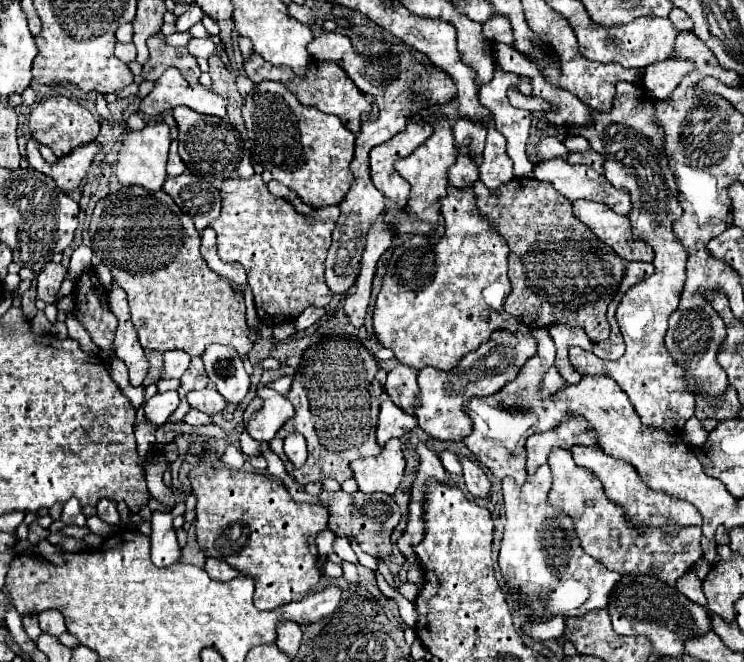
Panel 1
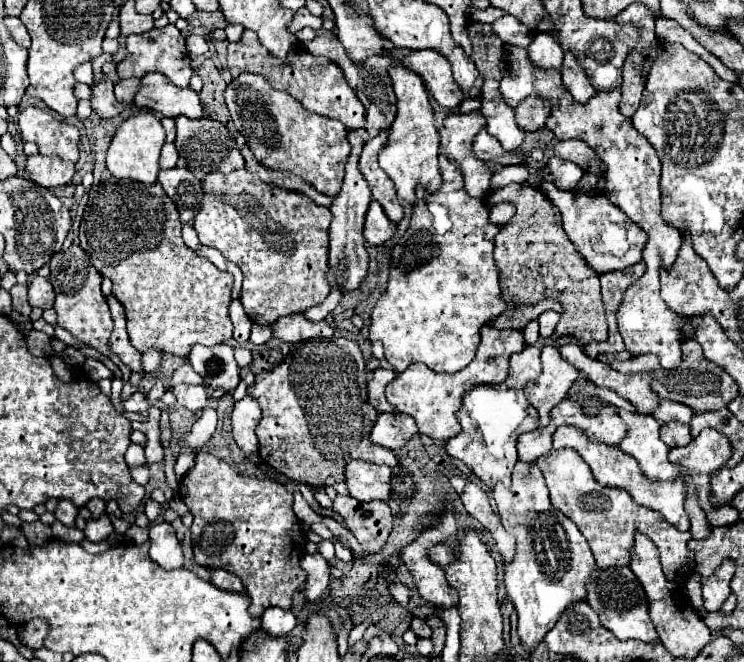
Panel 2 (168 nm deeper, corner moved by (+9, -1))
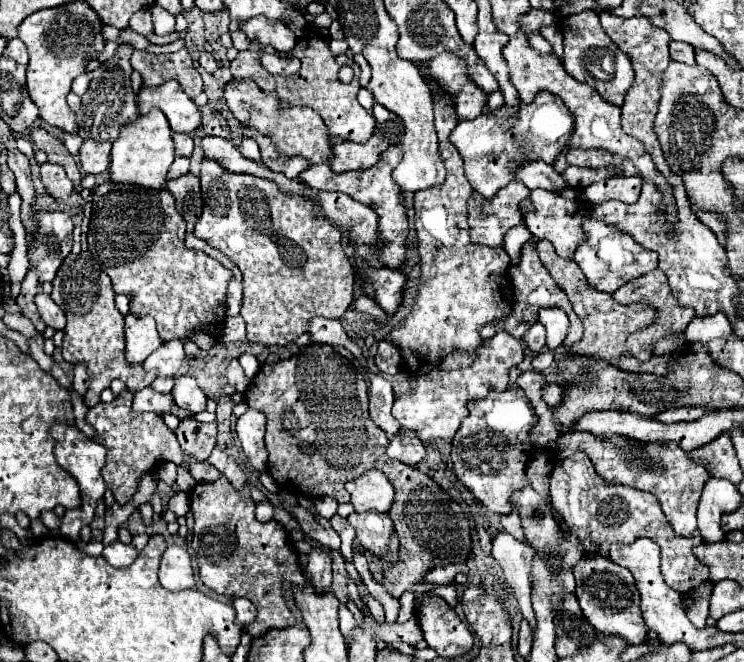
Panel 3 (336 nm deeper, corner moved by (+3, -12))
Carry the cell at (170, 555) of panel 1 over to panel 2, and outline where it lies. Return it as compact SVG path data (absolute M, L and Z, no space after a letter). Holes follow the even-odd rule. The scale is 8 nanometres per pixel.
M166 521L150 525L150 559L166 571L178 569L184 563L182 545Z

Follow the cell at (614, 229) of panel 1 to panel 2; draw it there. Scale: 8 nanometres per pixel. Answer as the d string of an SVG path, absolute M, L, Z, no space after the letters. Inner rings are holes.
M550 181L542 183L540 187L546 197L560 209L564 231L596 273L626 269L626 265L634 265L642 260L642 249L648 239L646 233L642 233L638 225L628 221L622 211L610 205L604 195L578 195L578 191L560 191Z

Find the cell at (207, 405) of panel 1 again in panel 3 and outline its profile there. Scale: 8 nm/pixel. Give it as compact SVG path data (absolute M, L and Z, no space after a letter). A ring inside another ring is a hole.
M184 374L176 378L176 384L172 388L172 398L180 408L190 410L192 414L206 410L206 394L198 386L194 374Z

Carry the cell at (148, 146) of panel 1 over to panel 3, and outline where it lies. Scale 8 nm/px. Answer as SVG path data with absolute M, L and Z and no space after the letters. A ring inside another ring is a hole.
M152 108L148 114L138 116L134 122L122 126L120 136L112 144L110 152L110 178L112 182L140 184L144 188L160 190L166 182L166 172L174 162L174 142L172 130L162 110Z

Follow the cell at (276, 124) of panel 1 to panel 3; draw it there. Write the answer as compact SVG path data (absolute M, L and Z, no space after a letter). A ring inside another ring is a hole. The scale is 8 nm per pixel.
M248 78L246 80L230 80L226 84L224 98L228 102L228 108L234 112L236 120L240 120L242 126L252 126L252 128L260 130L262 134L268 134L282 156L304 156L310 164L330 162L332 144L330 144L330 136L326 134L324 122L318 116L318 112L314 112L310 108L280 110L278 96L262 92L256 86L256 82L248 80Z

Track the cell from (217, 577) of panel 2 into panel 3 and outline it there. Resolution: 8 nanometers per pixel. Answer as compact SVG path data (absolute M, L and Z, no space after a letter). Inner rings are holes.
M236 598L234 610L236 610L236 622L244 626L244 630L256 620L256 606L246 598Z

